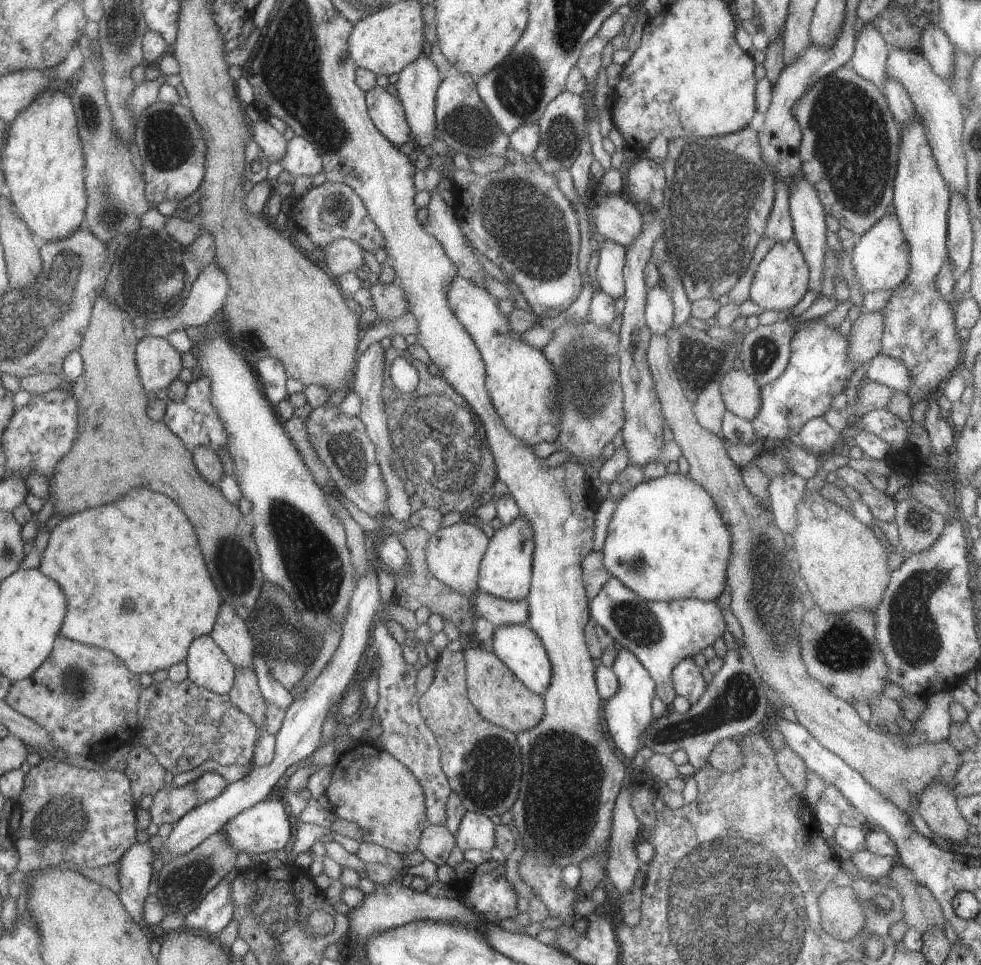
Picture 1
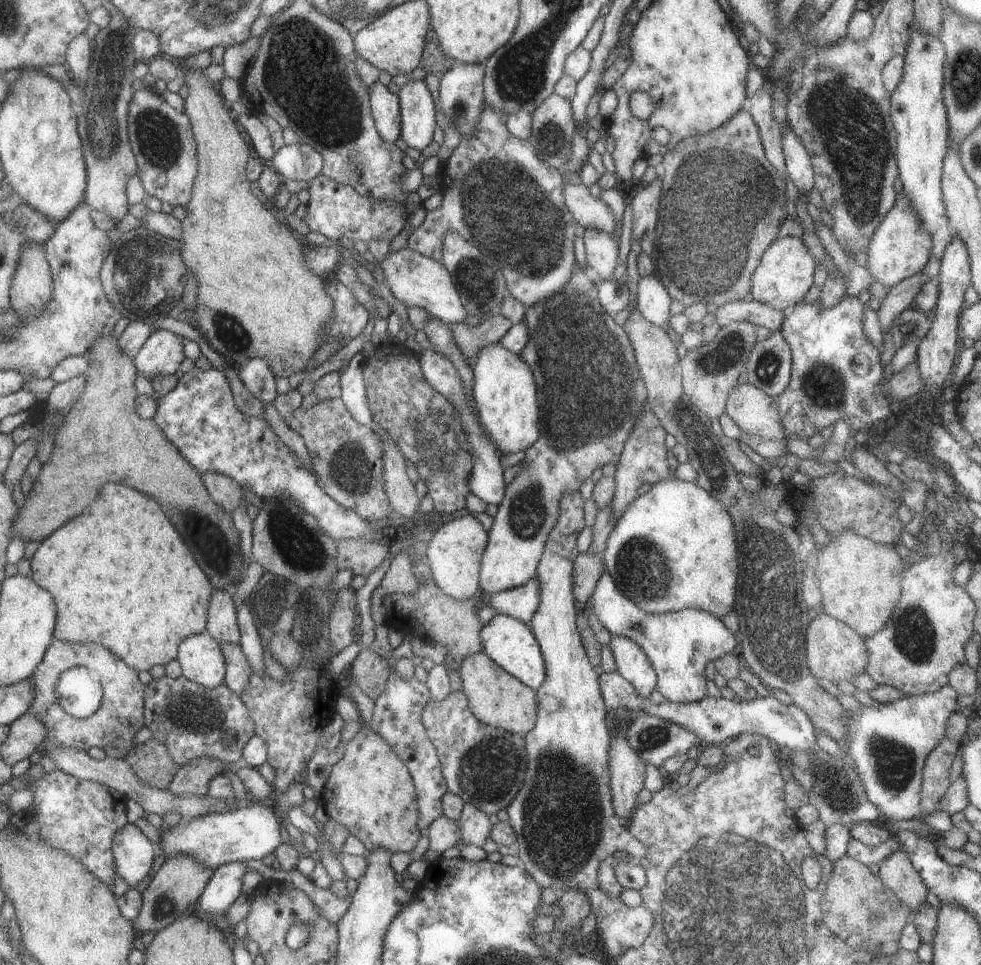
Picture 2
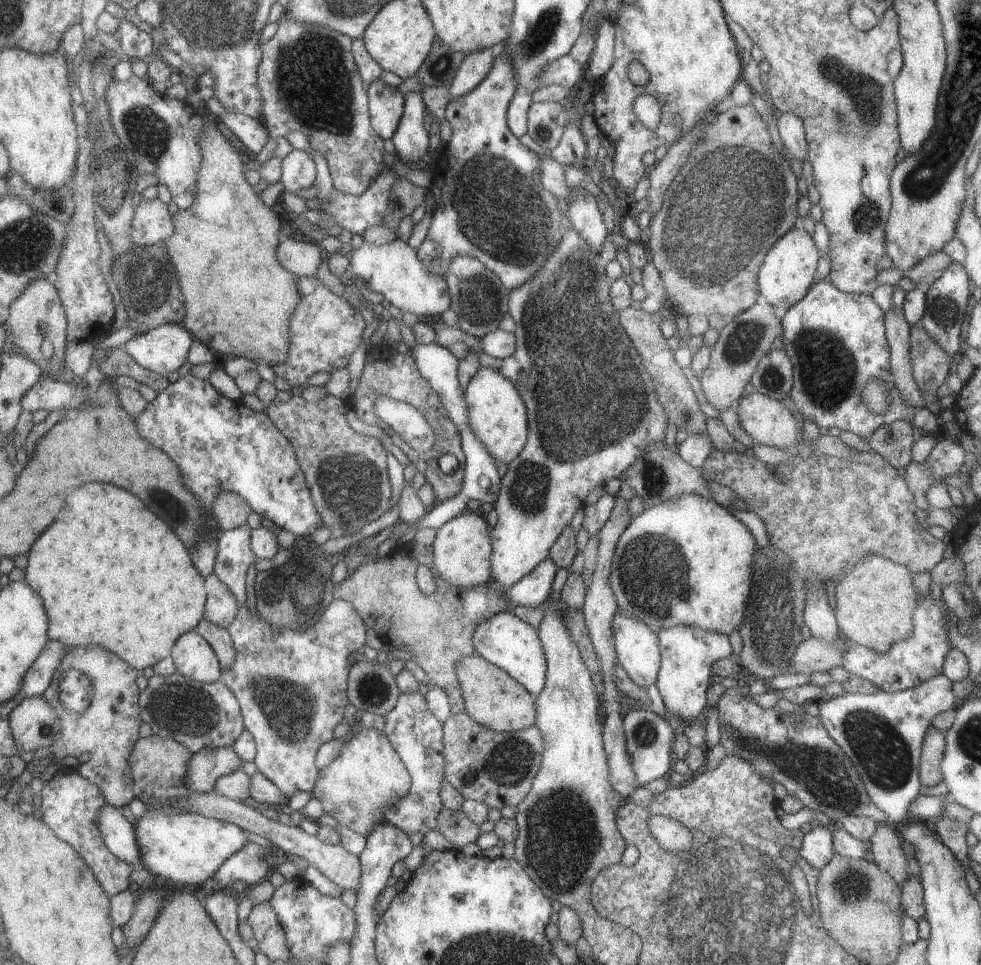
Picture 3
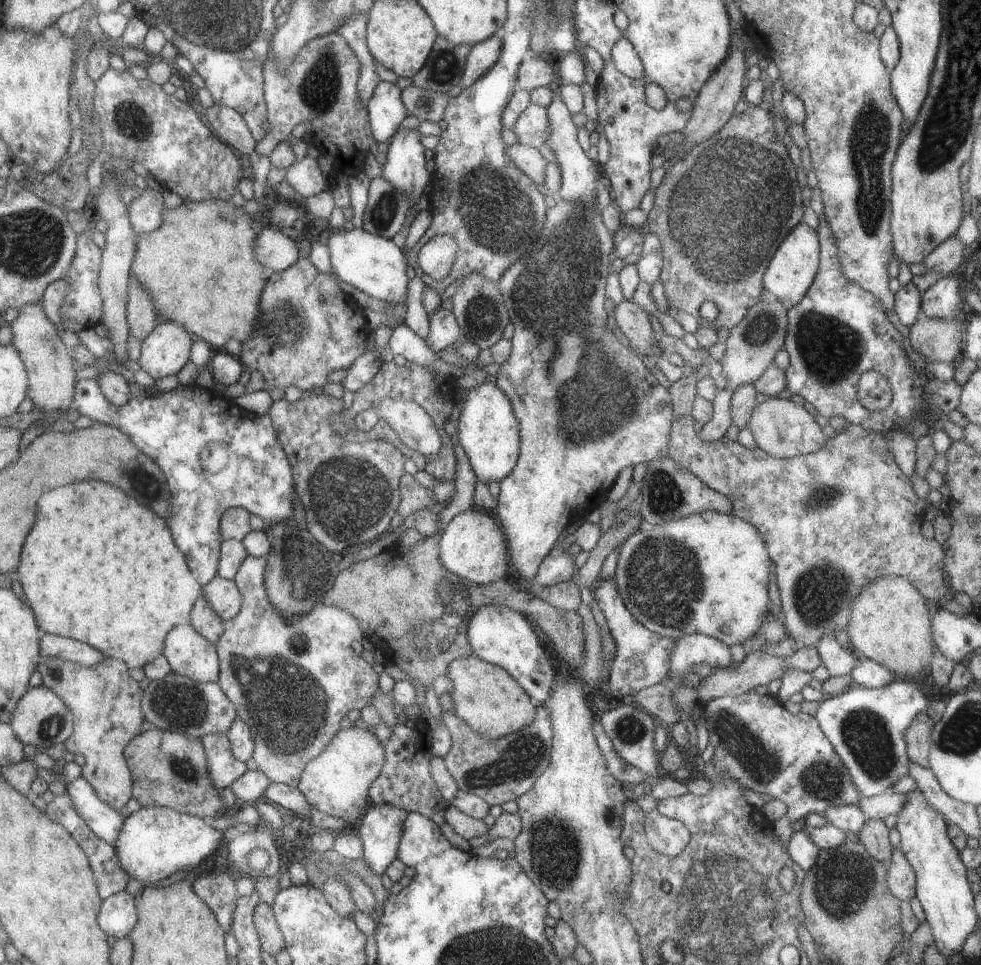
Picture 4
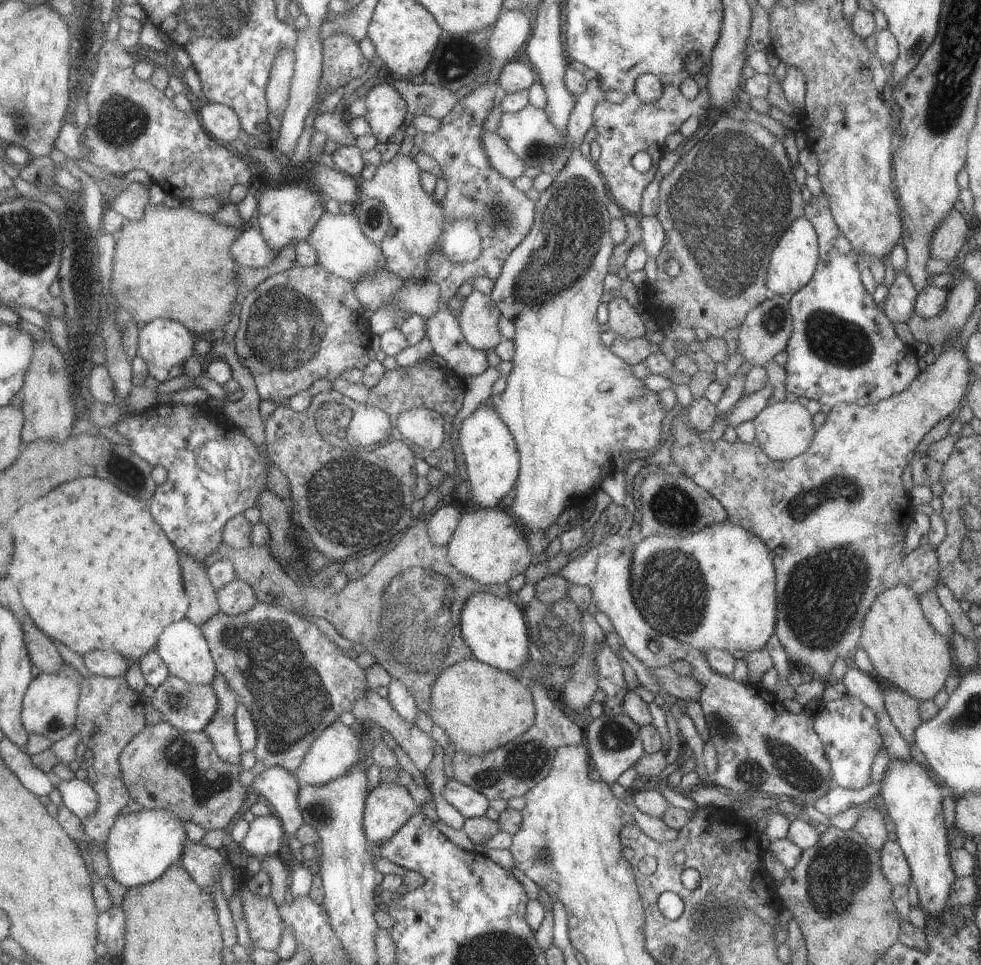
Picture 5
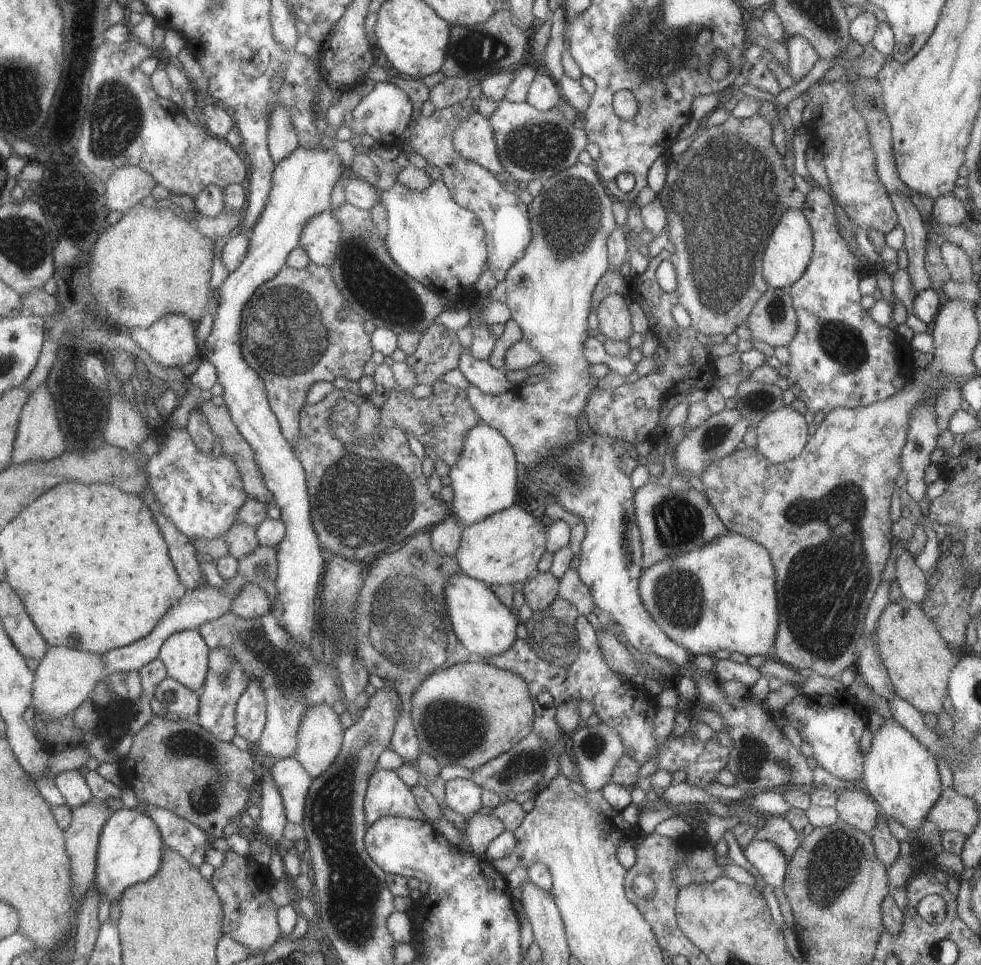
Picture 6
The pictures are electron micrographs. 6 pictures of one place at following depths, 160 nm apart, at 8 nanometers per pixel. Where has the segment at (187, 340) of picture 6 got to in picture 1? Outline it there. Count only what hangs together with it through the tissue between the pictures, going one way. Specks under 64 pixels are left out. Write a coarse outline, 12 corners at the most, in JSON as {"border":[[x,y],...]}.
{"border":[[165,337],[138,339],[135,360],[147,394],[181,372]]}

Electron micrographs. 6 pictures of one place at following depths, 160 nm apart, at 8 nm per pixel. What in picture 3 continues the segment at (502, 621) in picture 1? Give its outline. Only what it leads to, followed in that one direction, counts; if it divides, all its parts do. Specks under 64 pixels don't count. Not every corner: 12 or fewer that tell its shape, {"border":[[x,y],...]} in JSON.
{"border":[[551,559],[505,590],[512,607],[536,607],[552,592]]}

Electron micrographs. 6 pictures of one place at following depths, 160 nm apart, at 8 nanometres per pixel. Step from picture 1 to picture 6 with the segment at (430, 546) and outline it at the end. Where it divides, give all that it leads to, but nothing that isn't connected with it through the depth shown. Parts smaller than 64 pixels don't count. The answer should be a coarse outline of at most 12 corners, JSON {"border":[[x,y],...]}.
{"border":[[513,504],[462,527],[455,561],[487,586],[535,572],[538,512]]}

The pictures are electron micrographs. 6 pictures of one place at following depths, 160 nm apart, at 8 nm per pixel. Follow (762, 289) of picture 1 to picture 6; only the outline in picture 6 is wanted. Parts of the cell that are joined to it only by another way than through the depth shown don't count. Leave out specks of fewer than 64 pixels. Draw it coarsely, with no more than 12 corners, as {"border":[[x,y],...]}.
{"border":[[787,210],[761,262],[768,289],[789,291],[813,254],[801,211]]}

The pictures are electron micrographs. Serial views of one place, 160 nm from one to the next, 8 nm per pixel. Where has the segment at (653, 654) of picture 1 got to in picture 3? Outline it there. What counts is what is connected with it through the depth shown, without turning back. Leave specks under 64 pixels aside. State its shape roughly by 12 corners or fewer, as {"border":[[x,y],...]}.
{"border":[[693,625],[656,631],[655,686],[667,713],[695,721],[728,637]]}

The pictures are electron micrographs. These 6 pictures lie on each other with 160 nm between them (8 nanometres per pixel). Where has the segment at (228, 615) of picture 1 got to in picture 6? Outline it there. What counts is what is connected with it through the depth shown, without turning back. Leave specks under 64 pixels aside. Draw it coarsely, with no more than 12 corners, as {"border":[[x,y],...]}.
{"border":[[243,584],[229,613],[245,619],[270,613],[267,594]]}

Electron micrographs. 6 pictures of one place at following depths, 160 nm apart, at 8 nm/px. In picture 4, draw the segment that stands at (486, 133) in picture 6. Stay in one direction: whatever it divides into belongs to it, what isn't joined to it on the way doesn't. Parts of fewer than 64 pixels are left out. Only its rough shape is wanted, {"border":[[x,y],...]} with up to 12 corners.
{"border":[[514,143],[504,153],[542,184],[547,162],[538,149]]}

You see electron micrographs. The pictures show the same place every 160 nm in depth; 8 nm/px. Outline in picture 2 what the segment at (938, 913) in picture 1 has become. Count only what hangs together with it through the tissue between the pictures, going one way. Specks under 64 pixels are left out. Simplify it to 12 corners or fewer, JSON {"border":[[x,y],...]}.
{"border":[[904,850],[877,866],[881,882],[913,914],[928,888]]}

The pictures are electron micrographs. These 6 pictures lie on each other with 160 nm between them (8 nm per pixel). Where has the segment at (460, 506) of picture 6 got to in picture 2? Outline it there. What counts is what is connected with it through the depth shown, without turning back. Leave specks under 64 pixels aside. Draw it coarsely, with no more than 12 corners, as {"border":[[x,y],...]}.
{"border":[[498,342],[475,356],[471,394],[499,453],[539,436],[529,367]]}

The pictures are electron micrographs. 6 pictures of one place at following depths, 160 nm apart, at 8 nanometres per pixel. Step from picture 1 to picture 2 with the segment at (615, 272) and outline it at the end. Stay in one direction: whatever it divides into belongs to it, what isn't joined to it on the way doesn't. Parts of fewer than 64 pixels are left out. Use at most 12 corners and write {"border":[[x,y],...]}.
{"border":[[585,227],[582,241],[593,274],[613,279],[617,248],[610,235]]}

